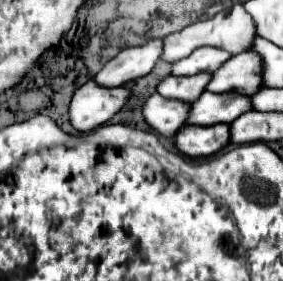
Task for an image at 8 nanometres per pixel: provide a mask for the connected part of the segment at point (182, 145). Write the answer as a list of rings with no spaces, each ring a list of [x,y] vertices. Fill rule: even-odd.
[[[187,125],[173,139],[185,155],[207,157],[229,145],[229,125],[209,125],[209,129]]]

